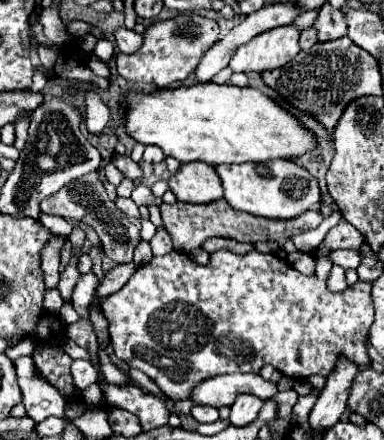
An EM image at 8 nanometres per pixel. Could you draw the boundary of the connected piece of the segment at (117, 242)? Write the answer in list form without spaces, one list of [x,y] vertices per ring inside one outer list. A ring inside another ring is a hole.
[[[92,171],[76,181],[70,181],[68,185],[64,185],[64,189],[60,189],[56,195],[44,199],[40,203],[42,213],[48,215],[60,215],[64,219],[72,219],[72,221],[82,221],[86,225],[90,225],[100,241],[104,243],[104,253],[116,261],[116,263],[132,263],[132,251],[136,247],[136,243],[140,241],[140,221],[136,219],[124,219],[122,211],[116,207],[114,201],[108,199],[106,189],[102,185],[102,181],[98,179],[98,173]]]

